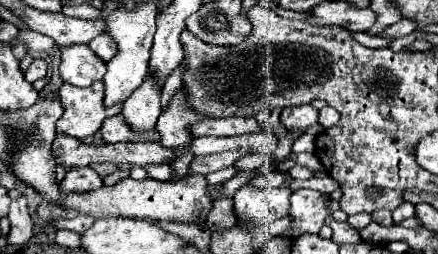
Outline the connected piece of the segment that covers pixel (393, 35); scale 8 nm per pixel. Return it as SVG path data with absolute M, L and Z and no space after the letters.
M399 20L399 22L395 22L395 24L391 24L391 26L387 26L381 34L377 34L379 38L387 38L387 40L397 40L397 38L401 38L401 36L405 36L405 34L411 34L415 30L415 22L411 22L411 20Z

